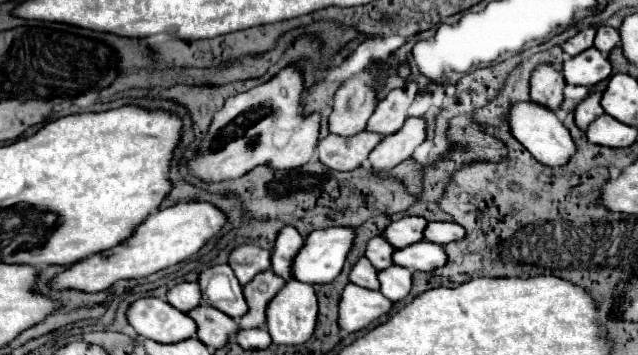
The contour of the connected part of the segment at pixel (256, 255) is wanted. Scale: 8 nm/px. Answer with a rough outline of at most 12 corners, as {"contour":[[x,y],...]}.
{"contour":[[242,245],[228,263],[240,285],[270,269],[270,251]]}

